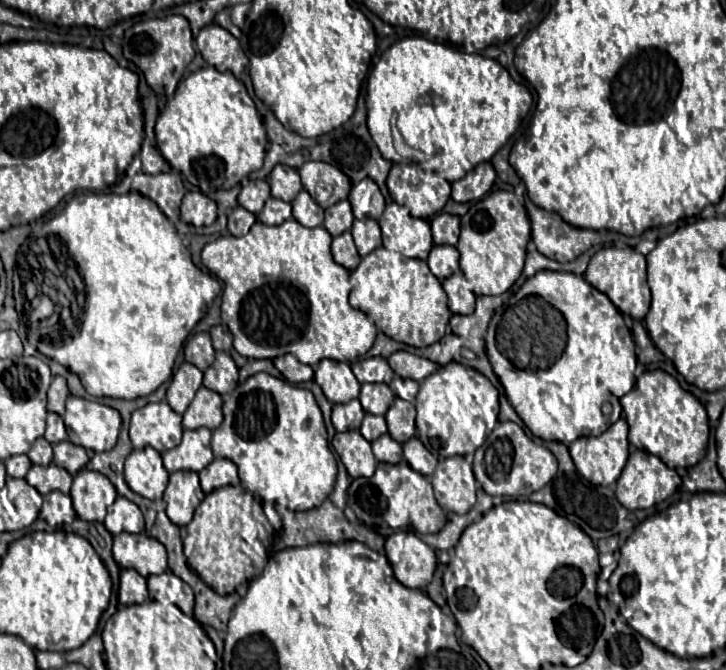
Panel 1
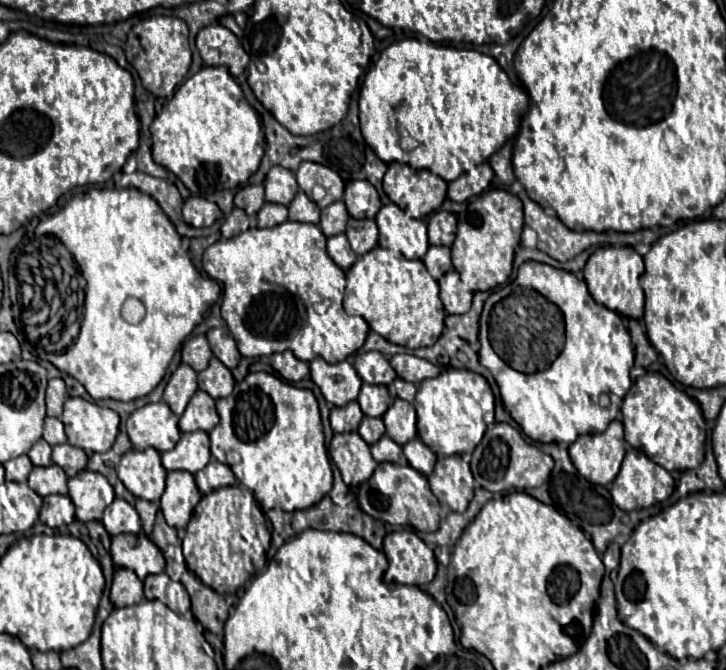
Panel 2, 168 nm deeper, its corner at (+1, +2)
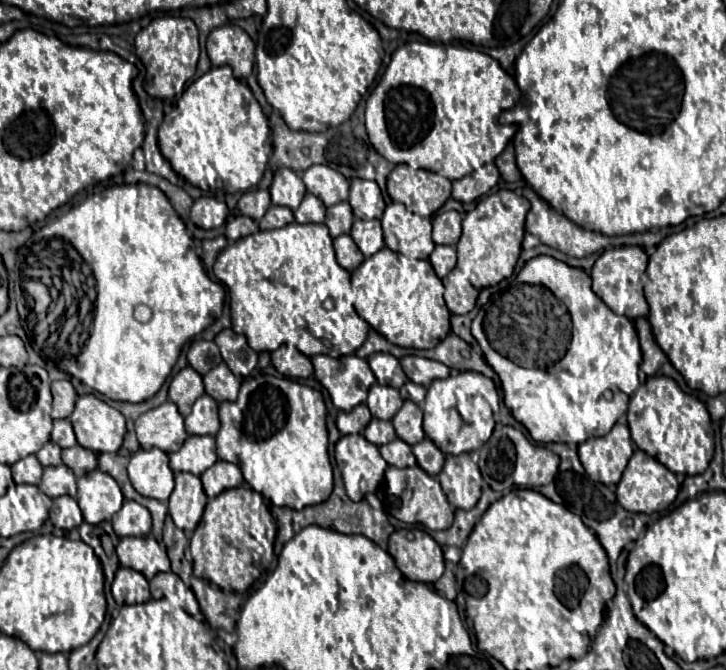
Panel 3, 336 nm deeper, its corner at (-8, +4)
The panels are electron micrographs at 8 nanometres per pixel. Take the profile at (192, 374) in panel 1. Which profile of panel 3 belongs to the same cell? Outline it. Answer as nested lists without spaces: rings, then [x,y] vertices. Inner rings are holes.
[[[183,368],[169,384],[169,400],[177,404],[179,412],[187,416],[191,412],[193,402],[203,394],[203,380],[201,376],[191,368]]]

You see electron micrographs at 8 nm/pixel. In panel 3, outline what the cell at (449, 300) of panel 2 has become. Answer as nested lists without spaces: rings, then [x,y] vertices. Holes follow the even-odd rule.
[[[453,268],[443,278],[443,286],[445,286],[447,308],[453,314],[467,314],[473,310],[477,302],[477,290],[471,286],[471,282],[467,282],[467,278],[461,274],[459,268]]]

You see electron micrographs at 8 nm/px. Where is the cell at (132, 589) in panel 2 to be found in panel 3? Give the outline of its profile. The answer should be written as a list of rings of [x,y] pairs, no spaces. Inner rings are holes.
[[[119,568],[111,584],[111,592],[117,604],[141,604],[151,598],[149,582],[143,574],[131,568]]]

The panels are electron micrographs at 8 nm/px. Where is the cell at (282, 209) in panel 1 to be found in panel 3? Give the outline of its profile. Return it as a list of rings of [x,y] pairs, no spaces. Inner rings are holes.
[[[271,206],[267,210],[267,214],[259,220],[259,228],[261,230],[271,230],[271,228],[283,228],[287,224],[291,224],[295,218],[293,218],[293,212],[289,208],[283,208],[283,206]]]

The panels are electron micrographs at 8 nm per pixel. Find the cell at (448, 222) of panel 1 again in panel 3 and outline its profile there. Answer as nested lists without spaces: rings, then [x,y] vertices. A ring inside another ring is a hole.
[[[439,212],[433,216],[433,242],[455,246],[461,236],[461,216],[459,212]]]

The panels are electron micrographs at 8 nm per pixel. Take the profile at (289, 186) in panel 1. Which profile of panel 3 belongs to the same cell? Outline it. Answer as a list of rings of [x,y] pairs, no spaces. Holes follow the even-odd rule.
[[[279,168],[275,172],[269,194],[271,194],[273,204],[295,210],[305,196],[305,184],[291,168]]]

